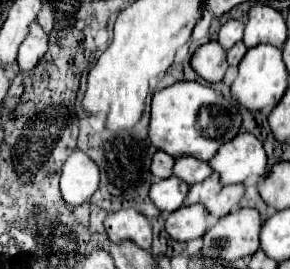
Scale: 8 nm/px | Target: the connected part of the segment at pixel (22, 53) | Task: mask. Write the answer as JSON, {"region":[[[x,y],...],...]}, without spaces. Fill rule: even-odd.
{"region":[[[33,22],[27,38],[19,46],[19,54],[17,54],[19,68],[23,72],[31,70],[43,58],[45,52],[47,52],[47,34],[43,32],[43,28],[37,22]]]}

